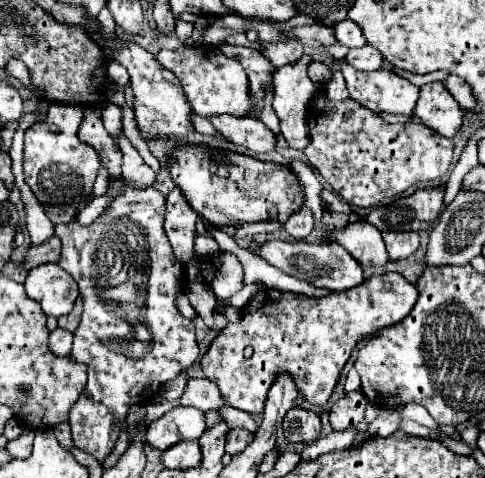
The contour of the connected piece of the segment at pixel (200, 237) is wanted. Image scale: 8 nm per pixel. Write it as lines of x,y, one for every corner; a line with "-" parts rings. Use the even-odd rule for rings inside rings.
196,234
196,240
194,242
196,242
194,244
196,254
212,254
212,252
218,252
220,250
218,244
216,244
216,240
212,236
208,236
208,234

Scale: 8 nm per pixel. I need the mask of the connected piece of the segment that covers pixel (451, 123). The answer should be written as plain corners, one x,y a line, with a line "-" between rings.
432,82
420,86
420,98
414,108
414,116
418,116
422,124
430,126
438,134
454,138
462,124
464,110
450,96
444,82

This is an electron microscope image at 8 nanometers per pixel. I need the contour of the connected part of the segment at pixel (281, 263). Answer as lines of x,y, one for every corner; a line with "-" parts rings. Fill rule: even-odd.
272,240
264,242
260,246
252,244
250,250
264,260
268,260
272,266
282,270
284,274
290,274
298,280
310,282
318,288
328,288
334,292
340,290
350,290
358,284
364,282
364,268
338,244
310,244
310,242
282,242
282,240

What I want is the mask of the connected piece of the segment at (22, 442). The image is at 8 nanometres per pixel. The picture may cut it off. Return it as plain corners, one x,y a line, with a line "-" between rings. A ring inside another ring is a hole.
24,430
22,436
18,436
16,440
6,444
6,452
12,458
28,458
30,450
32,450
32,440
34,440
34,430

